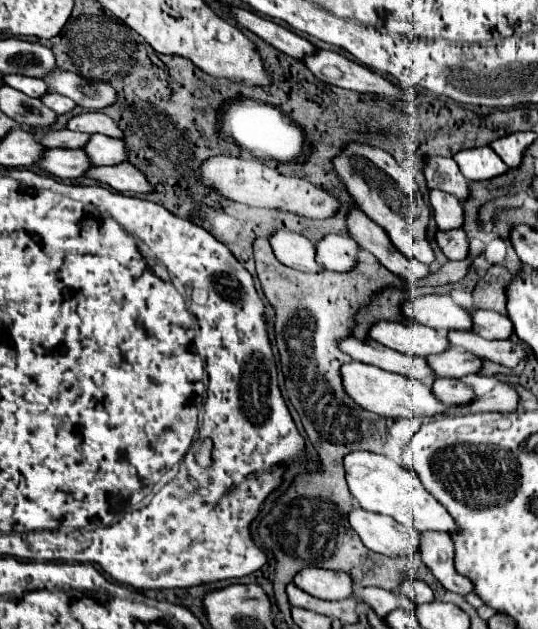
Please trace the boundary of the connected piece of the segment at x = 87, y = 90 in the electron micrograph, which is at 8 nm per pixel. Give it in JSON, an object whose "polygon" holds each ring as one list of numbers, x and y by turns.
{"polygon":[[54,69,48,77,44,77,50,91,56,91,60,95,66,95,74,99,80,107,88,111,102,111,116,103,116,89,112,89,108,83,88,81,82,75]]}

